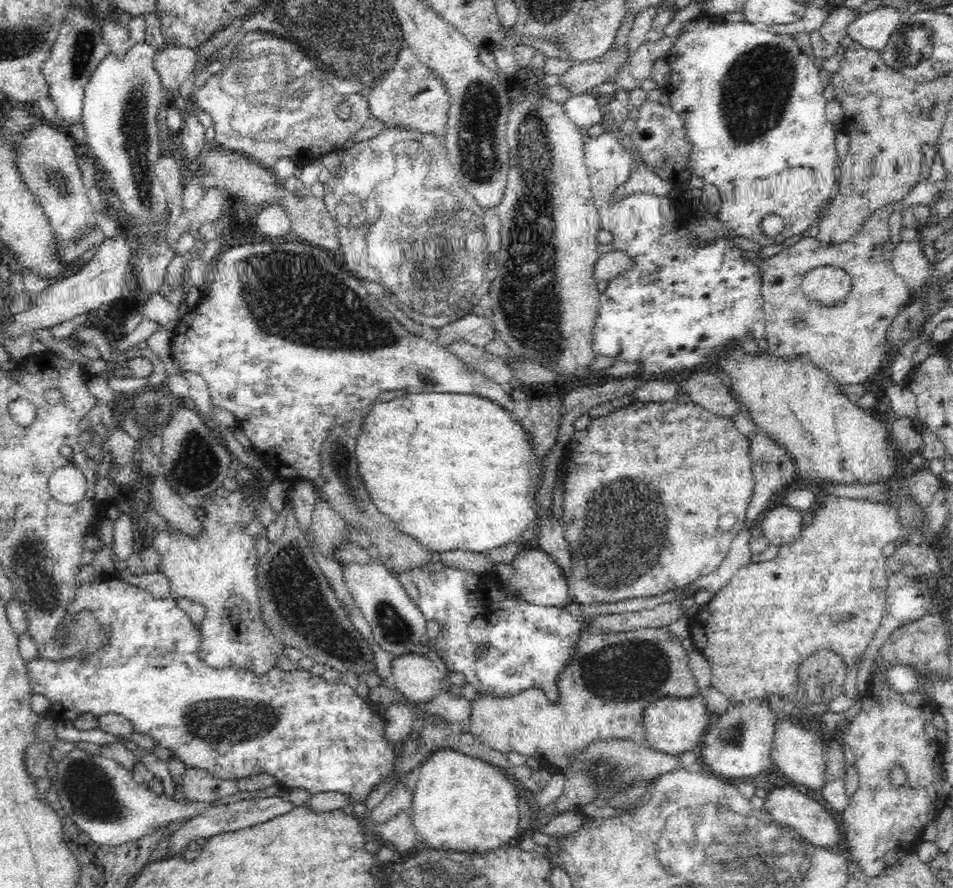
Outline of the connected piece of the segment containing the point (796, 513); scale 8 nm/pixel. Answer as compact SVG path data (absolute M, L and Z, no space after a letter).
M781 505L770 509L758 522L761 535L769 544L780 546L794 542L801 535L804 519L801 510Z

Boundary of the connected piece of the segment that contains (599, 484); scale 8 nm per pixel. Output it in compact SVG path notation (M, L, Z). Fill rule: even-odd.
M678 400L660 402L632 401L626 406L616 408L606 416L592 418L582 431L574 431L570 437L562 457L565 475L565 491L563 492L563 516L565 539L568 541L572 557L572 578L568 580L569 594L576 604L596 604L596 602L620 602L641 596L658 596L684 587L701 576L716 570L726 558L734 537L746 520L746 510L752 500L754 475L752 461L749 456L748 436L741 434L731 419L712 414L709 410L692 402L679 404ZM724 514L734 514L736 522L726 531L718 527L718 520Z

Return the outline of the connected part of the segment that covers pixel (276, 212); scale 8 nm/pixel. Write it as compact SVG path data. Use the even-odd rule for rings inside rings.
M268 206L258 211L254 223L266 240L278 241L292 238L290 217L282 206L280 208Z

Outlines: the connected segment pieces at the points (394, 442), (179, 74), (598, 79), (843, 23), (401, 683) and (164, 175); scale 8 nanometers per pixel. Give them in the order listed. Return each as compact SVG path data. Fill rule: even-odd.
M421 390L394 398L388 402L374 403L366 415L360 428L360 435L356 438L356 458L358 459L358 473L366 485L366 494L378 511L390 517L390 520L403 533L438 552L482 552L486 553L494 548L506 546L510 542L519 541L519 537L527 530L537 518L536 492L542 484L542 477L538 471L538 457L535 454L530 437L526 429L516 420L512 420L510 411L502 406L471 394L426 393Z
M166 45L155 50L154 64L163 87L169 92L178 91L192 74L197 62L198 48Z
M622 45L618 50L610 48L600 57L592 61L581 63L573 62L571 67L559 78L559 84L569 90L571 96L586 93L588 90L609 82L619 71L619 68L628 63L628 47Z
M839 6L829 13L827 19L818 30L809 33L813 54L816 57L830 58L834 56L840 40L847 35L847 26L860 14L856 14L857 9Z
M405 653L392 662L395 689L410 702L428 702L445 689L438 666L425 655Z
M161 155L155 164L155 174L160 180L166 192L166 201L169 209L169 215L166 219L167 225L175 224L182 216L183 210L183 185L181 181L182 161L175 159L174 156Z

